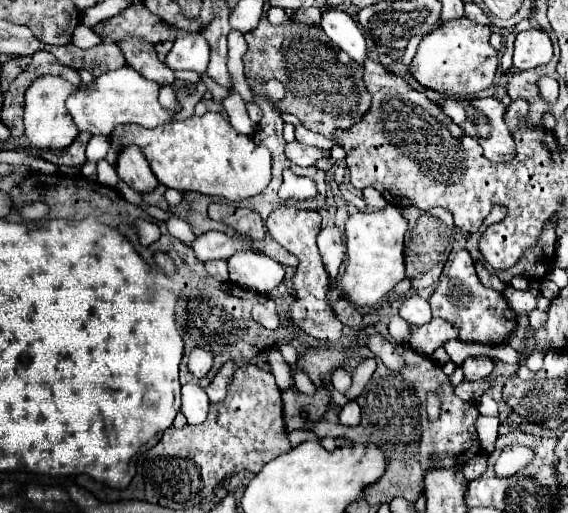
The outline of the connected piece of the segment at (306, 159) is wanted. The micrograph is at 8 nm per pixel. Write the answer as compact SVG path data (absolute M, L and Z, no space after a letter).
M297 141L287 143L285 147L285 155L299 167L311 167L315 165L319 159L329 159L329 153L319 149L319 147L309 147L309 145L301 145Z

